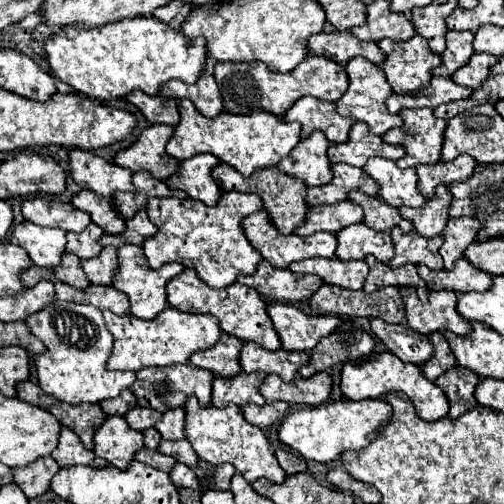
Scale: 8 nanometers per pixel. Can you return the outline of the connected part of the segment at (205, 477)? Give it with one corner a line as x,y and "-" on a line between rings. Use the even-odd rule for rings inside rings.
199,461
195,467
197,479
201,483
203,489
229,489
231,477
235,475
235,467
233,465
211,465
207,461

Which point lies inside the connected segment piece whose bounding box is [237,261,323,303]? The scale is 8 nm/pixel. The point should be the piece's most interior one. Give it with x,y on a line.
274,284

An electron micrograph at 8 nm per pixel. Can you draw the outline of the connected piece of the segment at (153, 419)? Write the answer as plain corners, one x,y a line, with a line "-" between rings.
135,407
131,409
127,415
125,415
127,423
131,429
137,429
137,431
145,431
149,427
153,427
159,419
161,419
161,413
155,411
155,409
145,409
145,407

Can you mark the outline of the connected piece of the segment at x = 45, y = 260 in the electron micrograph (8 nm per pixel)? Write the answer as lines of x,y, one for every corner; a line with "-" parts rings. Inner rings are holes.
31,221
17,225
13,237
39,267
57,267
67,245
67,233
63,229
41,227

